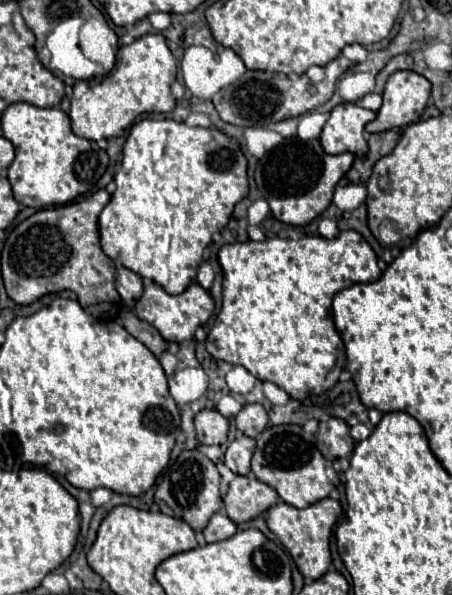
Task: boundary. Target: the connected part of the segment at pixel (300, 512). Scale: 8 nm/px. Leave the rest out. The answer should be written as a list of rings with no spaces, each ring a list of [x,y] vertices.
[[[329,497],[313,503],[307,509],[295,509],[295,507],[279,501],[277,505],[273,505],[267,511],[267,525],[279,537],[279,541],[287,547],[287,551],[295,559],[301,575],[307,579],[319,579],[331,565],[329,539],[331,539],[331,529],[339,515],[341,515],[339,501],[333,501]]]

